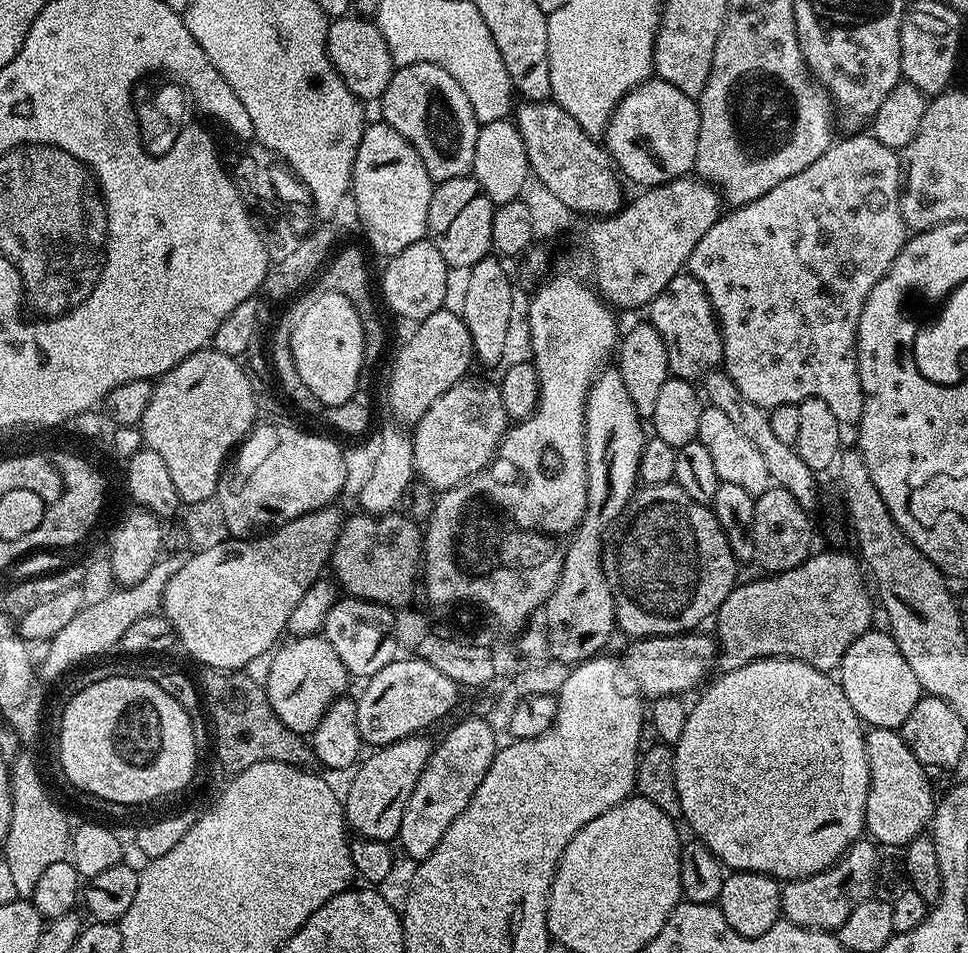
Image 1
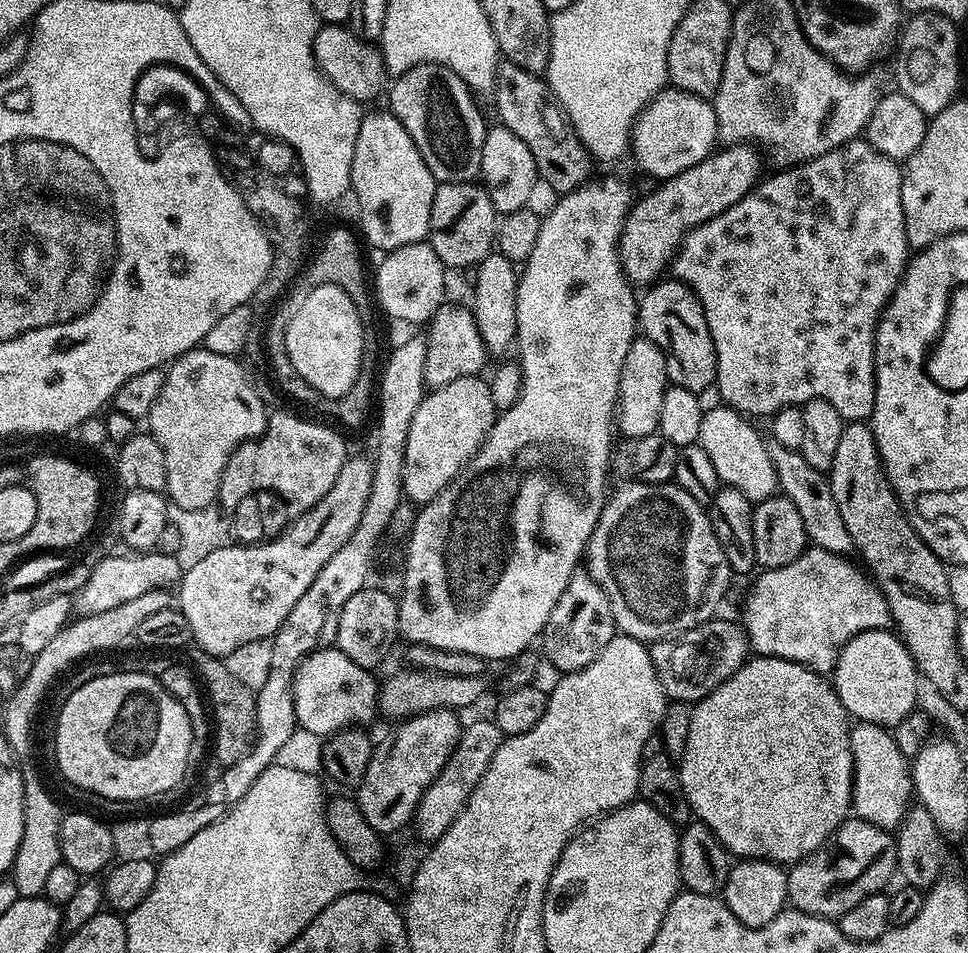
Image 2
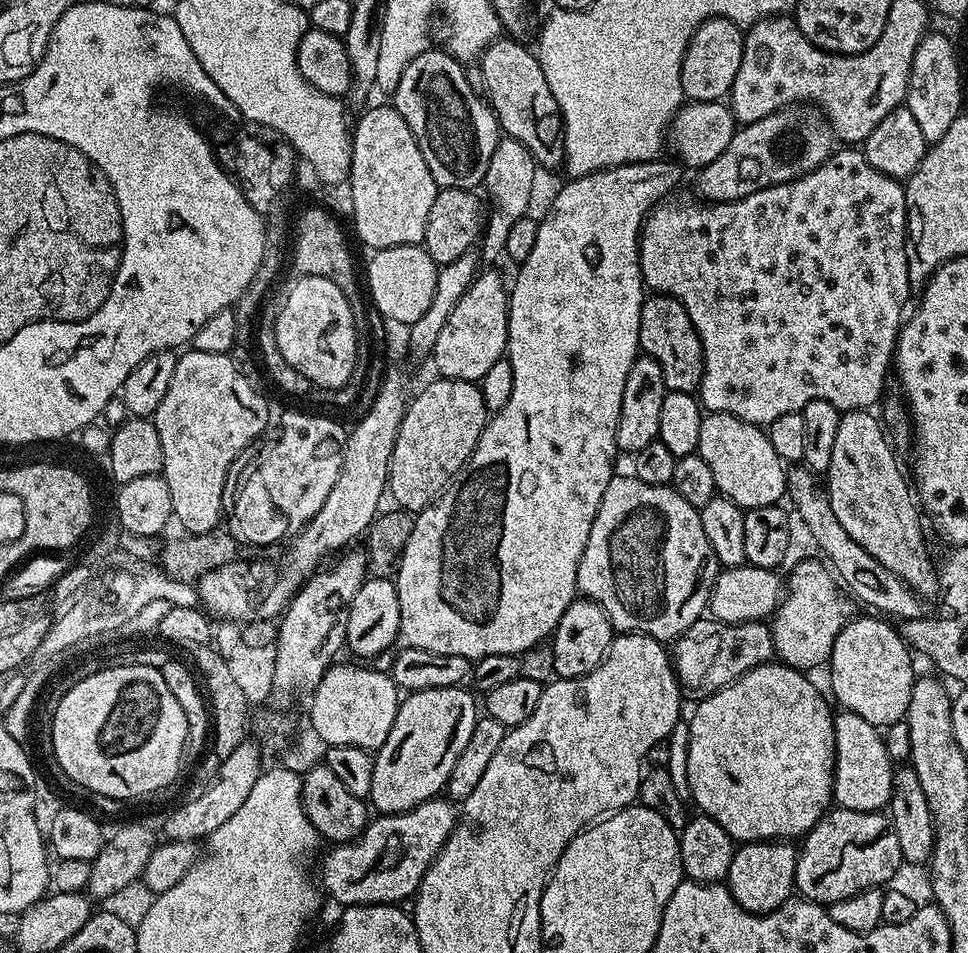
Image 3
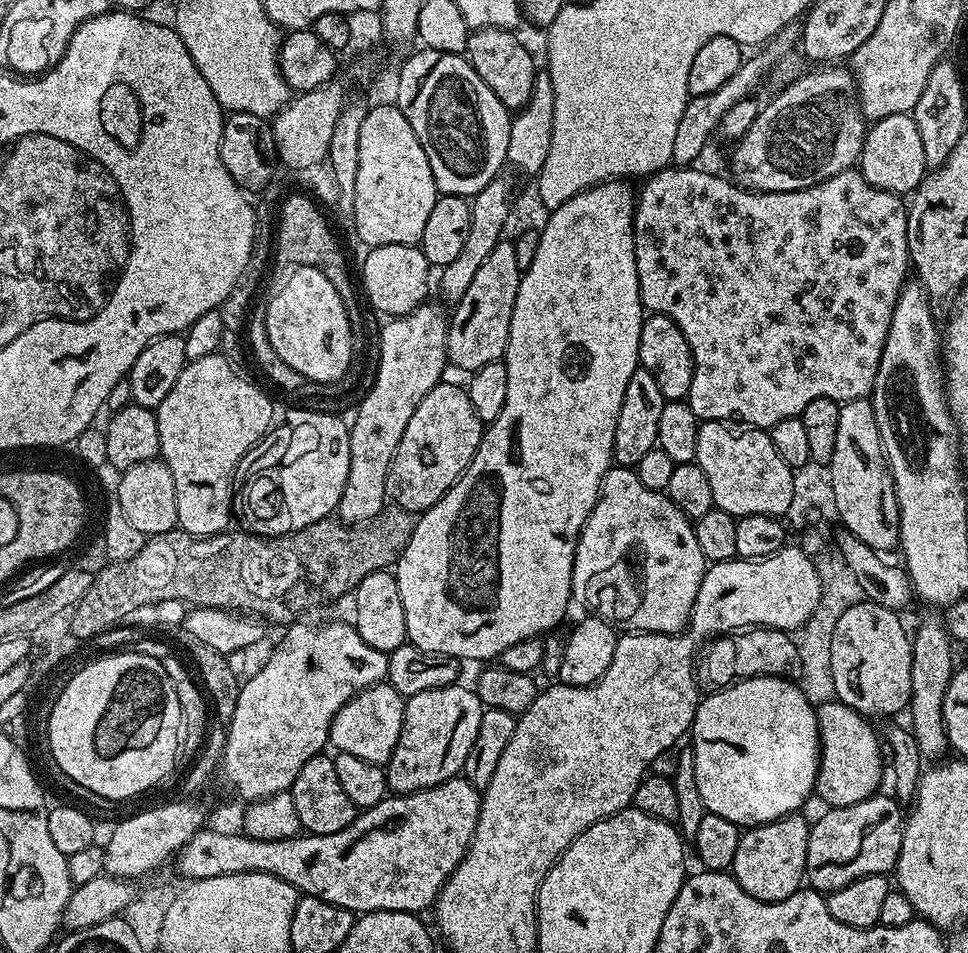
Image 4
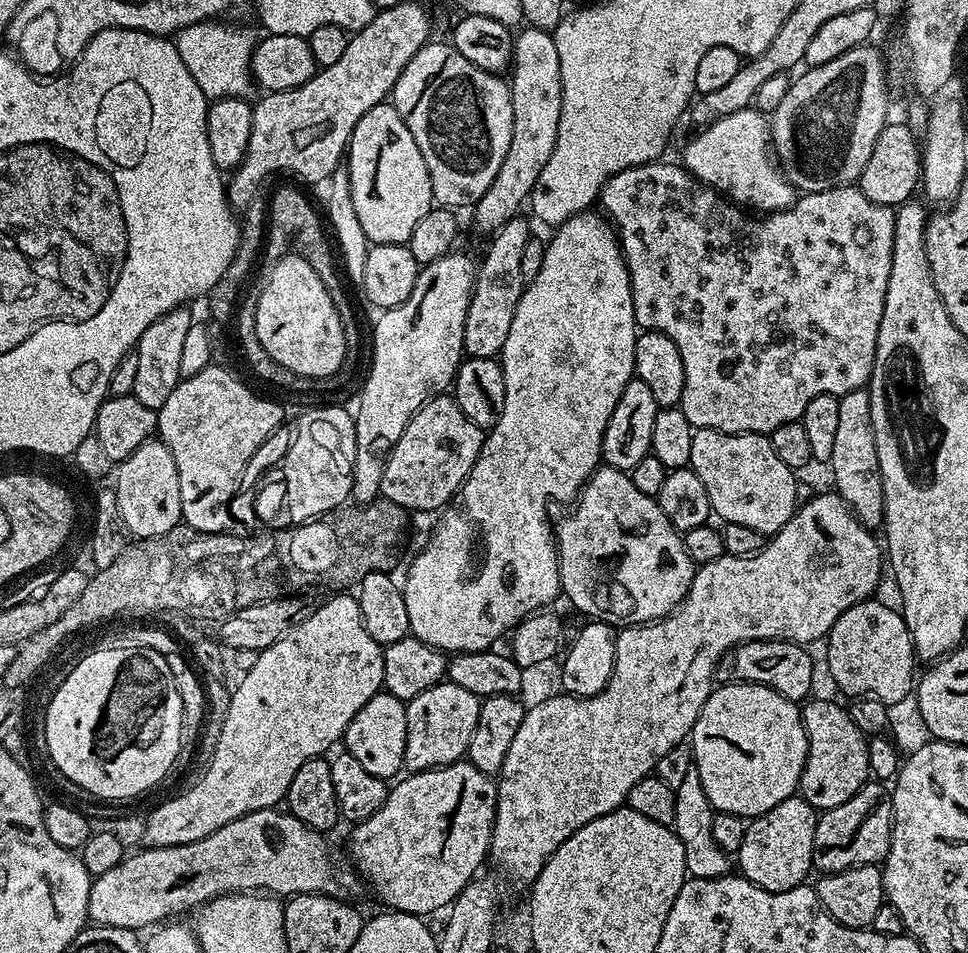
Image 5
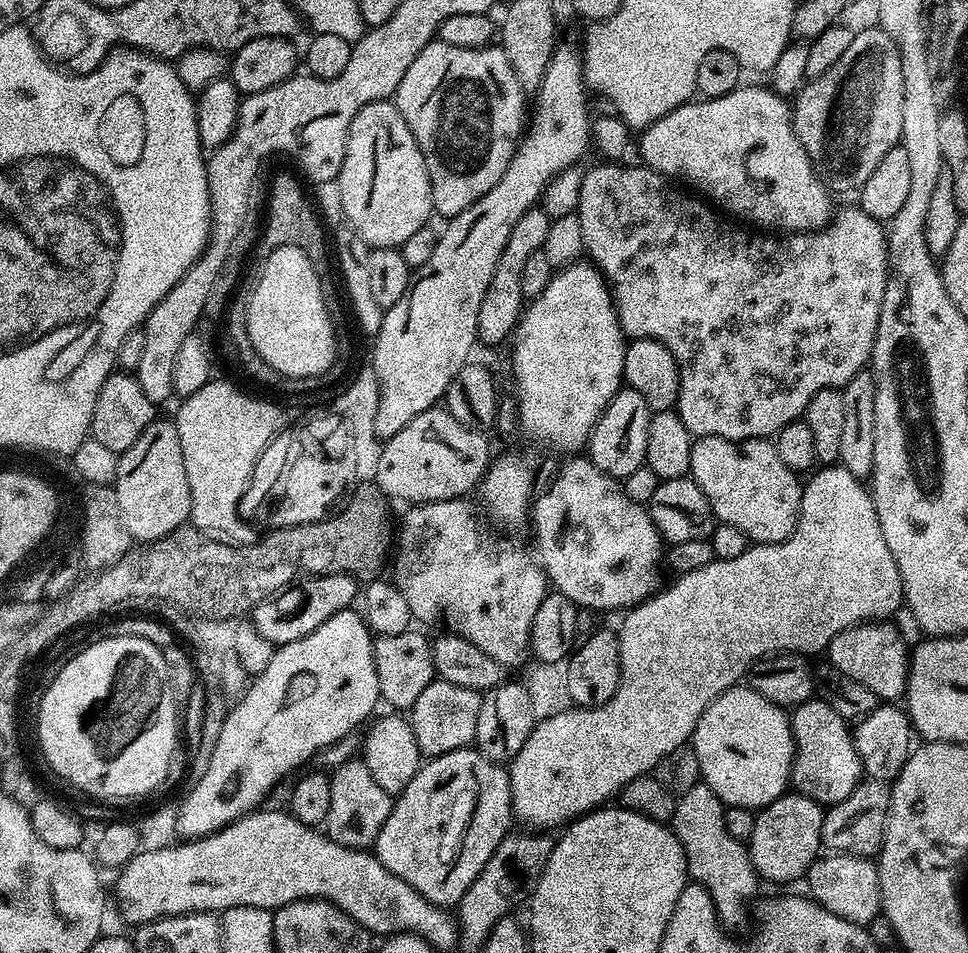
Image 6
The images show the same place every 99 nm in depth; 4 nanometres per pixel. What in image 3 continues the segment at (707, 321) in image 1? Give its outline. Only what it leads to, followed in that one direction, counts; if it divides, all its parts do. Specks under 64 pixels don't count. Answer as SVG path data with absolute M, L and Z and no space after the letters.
M659 294L649 295L645 299L640 319L640 347L643 355L654 358L662 366L662 378L667 391L695 393L699 389L704 373L702 342L682 302L672 296Z

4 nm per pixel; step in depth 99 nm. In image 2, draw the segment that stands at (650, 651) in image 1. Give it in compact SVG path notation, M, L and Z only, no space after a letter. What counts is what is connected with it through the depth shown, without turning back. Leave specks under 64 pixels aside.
M713 618L651 645L654 670L664 694L672 702L695 702L710 695L741 668L750 656L750 641L743 627L732 620Z

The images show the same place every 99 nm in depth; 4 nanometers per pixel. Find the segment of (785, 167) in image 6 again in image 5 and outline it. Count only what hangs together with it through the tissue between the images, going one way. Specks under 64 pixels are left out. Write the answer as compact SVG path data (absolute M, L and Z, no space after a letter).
M749 106L701 127L684 148L683 167L708 187L716 189L737 206L760 214L781 212L797 199L797 189L780 171L770 143L770 124L765 113Z

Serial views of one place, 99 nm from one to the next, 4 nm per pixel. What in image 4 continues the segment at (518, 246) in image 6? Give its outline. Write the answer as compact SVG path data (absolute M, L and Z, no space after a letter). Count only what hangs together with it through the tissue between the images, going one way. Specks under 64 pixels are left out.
M501 238L498 246L494 246L494 251L486 257L486 262L482 262L478 274L474 274L466 294L462 294L462 298L451 309L448 322L448 363L453 369L461 368L464 374L471 374L490 362L504 359L510 338L510 314L514 314L514 298L518 298L521 275L515 243L511 239Z

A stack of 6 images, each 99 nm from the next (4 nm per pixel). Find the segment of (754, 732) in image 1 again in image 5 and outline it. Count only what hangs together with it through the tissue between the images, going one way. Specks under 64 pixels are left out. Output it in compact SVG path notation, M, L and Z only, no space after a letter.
M727 683L713 691L694 722L690 737L692 758L702 778L702 790L706 790L706 798L710 798L716 812L755 818L797 795L808 753L802 708L797 701L782 698L782 694L761 684Z

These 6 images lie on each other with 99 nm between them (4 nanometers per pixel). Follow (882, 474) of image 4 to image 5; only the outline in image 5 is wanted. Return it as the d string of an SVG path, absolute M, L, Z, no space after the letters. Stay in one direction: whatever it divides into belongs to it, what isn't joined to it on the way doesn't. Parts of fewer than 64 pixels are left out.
M867 387L847 392L840 397L838 431L834 433L834 454L830 463L835 480L835 491L840 493L840 497L848 503L852 513L868 529L879 529L884 523L884 495Z

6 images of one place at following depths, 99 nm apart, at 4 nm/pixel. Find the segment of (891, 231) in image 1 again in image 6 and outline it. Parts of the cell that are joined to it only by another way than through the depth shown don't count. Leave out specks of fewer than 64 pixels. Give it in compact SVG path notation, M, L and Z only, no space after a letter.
M627 162L599 163L589 172L585 171L580 179L578 213L584 239L583 251L587 259L604 273L608 287L612 289L612 298L616 301L616 313L625 337L632 340L657 340L662 342L662 346L666 346L666 350L670 350L670 354L674 354L680 371L680 389L674 410L693 437L717 436L727 440L759 440L775 437L776 432L782 430L782 426L803 417L810 398L814 398L818 390L843 389L844 385L850 382L850 378L854 378L854 374L865 371L866 365L872 359L872 347L878 330L882 298L886 294L888 281L888 242L886 228L881 221L870 218L870 214L863 212L859 206L837 207L832 219L823 228L817 228L814 232L757 234L747 227L737 226L703 199L679 192L675 188L677 185L669 177L654 171L653 168L647 166L631 168L626 164Z

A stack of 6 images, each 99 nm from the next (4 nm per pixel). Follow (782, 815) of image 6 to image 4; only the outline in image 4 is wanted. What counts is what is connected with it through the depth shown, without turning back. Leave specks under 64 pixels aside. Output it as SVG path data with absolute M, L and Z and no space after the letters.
M804 814L783 816L769 824L741 831L738 850L730 869L738 886L762 902L782 902L799 892L806 877L806 846L810 820Z

